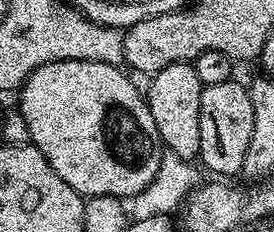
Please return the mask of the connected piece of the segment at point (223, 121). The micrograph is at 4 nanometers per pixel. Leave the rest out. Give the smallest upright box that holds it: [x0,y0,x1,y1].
[198,79,254,177]

